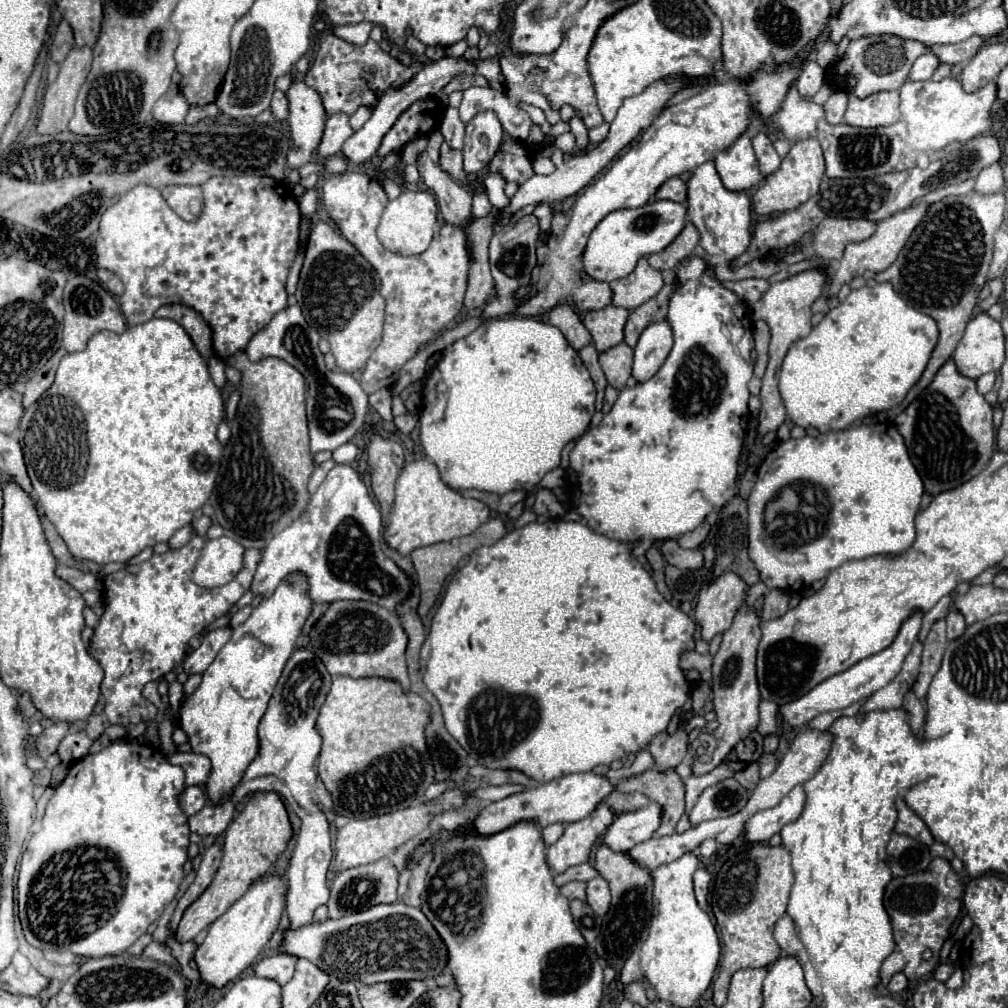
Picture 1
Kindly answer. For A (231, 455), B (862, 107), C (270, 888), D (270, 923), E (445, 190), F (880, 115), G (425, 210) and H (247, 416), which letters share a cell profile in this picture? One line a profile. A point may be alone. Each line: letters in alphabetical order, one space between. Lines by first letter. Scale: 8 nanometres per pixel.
A H
B F
C D
E
G

